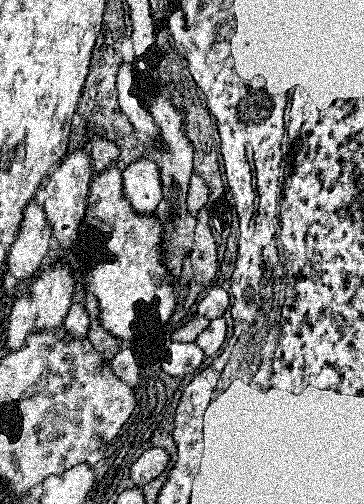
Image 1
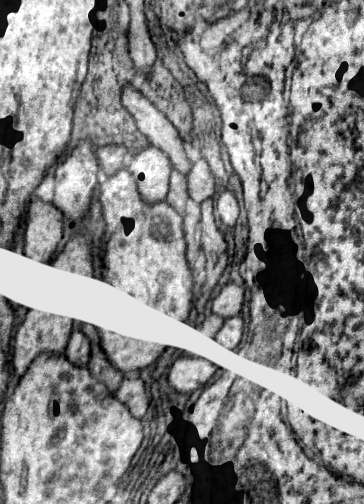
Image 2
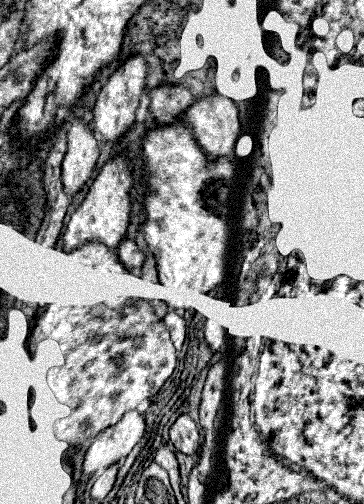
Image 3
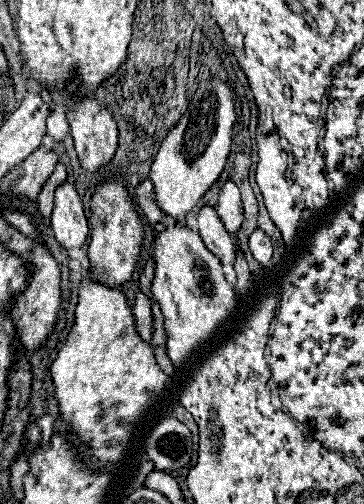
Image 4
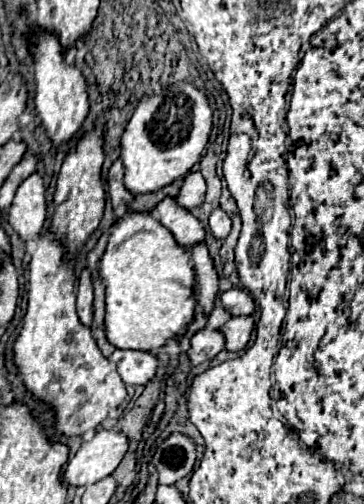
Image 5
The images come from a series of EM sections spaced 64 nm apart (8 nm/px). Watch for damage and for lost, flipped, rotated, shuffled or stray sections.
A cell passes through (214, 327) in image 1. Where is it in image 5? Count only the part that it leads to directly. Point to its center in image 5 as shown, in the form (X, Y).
(238, 331)

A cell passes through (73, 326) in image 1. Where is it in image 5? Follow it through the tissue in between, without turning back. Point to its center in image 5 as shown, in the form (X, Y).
(84, 300)

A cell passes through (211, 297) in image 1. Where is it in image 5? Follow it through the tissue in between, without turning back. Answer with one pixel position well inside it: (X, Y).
(237, 303)

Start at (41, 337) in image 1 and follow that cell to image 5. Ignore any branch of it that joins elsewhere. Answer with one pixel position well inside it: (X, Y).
(58, 360)

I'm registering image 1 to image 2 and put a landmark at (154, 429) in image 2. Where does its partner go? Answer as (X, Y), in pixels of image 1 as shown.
(149, 401)

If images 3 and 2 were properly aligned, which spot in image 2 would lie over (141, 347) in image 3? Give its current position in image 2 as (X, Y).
(99, 428)

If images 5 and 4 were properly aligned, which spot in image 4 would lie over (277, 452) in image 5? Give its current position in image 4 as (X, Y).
(286, 446)

